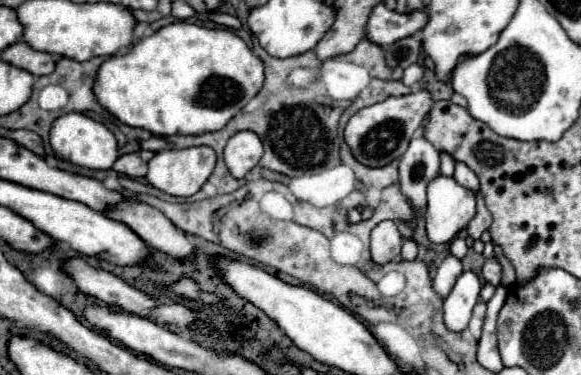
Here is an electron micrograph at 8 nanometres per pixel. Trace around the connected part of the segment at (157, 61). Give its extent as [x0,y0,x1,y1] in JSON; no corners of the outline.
[93,22,265,136]

